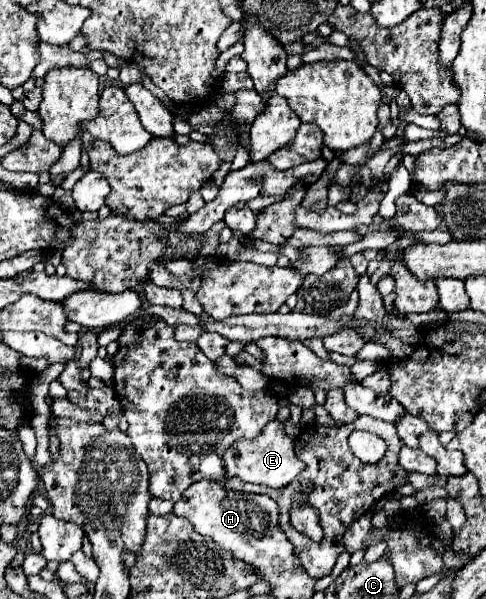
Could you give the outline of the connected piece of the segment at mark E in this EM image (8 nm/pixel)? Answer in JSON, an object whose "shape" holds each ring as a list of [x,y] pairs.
{"shape":[[[274,419],[270,421],[262,433],[258,437],[254,437],[252,441],[236,441],[236,445],[230,445],[224,455],[224,467],[230,475],[240,477],[242,481],[248,483],[262,483],[268,487],[286,487],[292,479],[296,479],[302,471],[302,463],[298,459],[294,459],[294,441],[286,435],[284,431],[284,423]]]}

